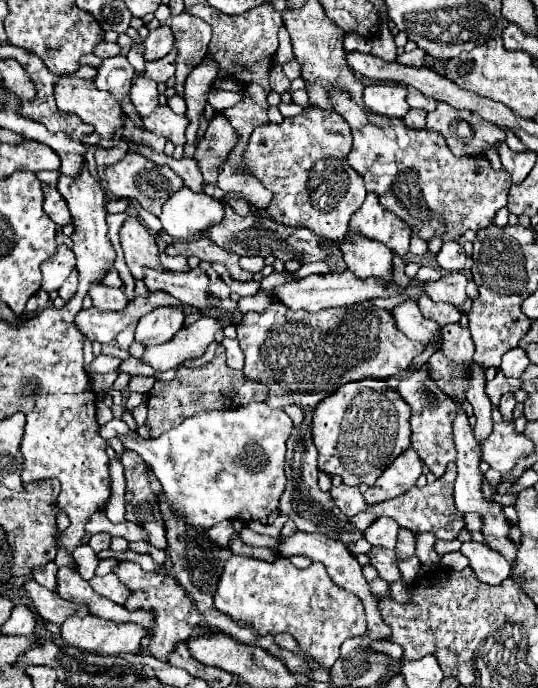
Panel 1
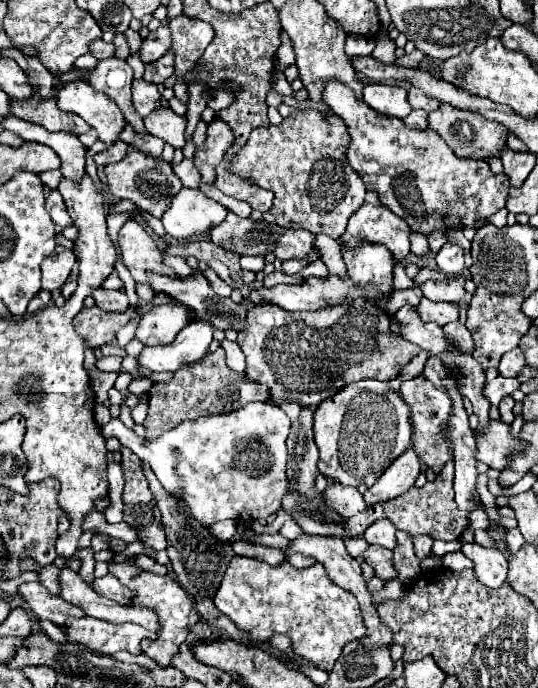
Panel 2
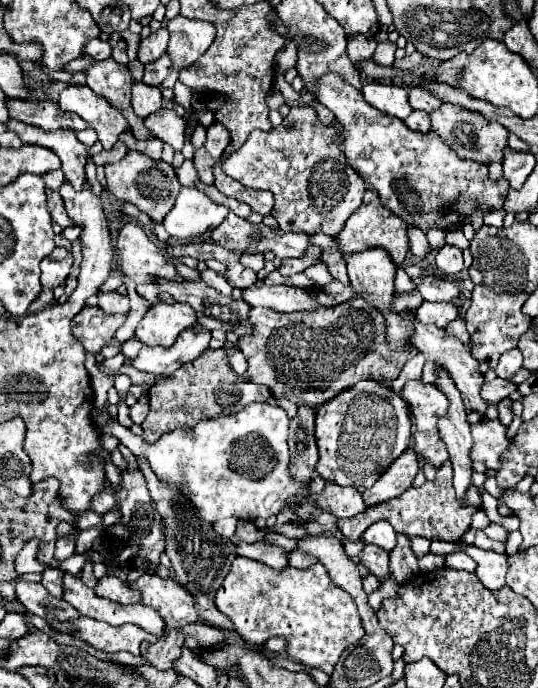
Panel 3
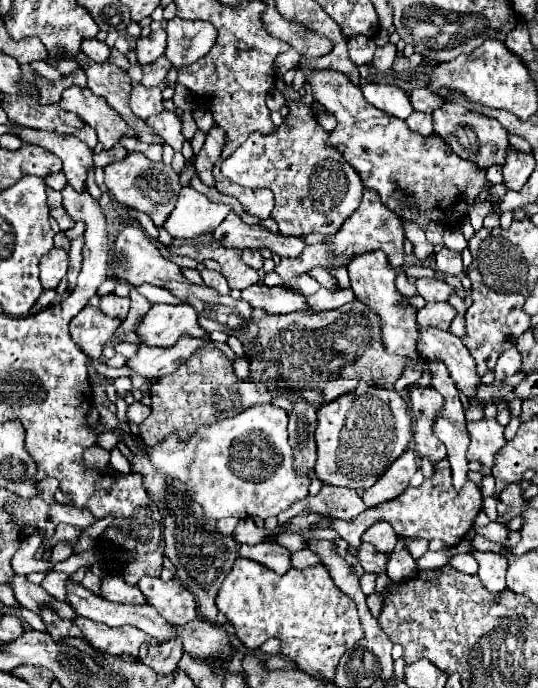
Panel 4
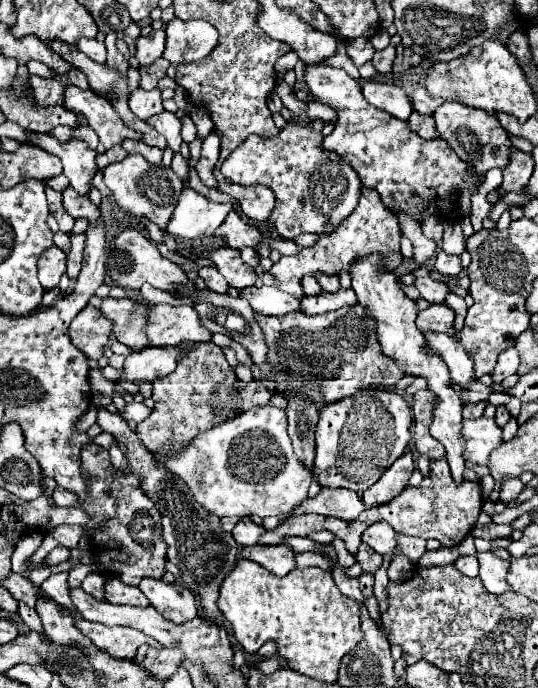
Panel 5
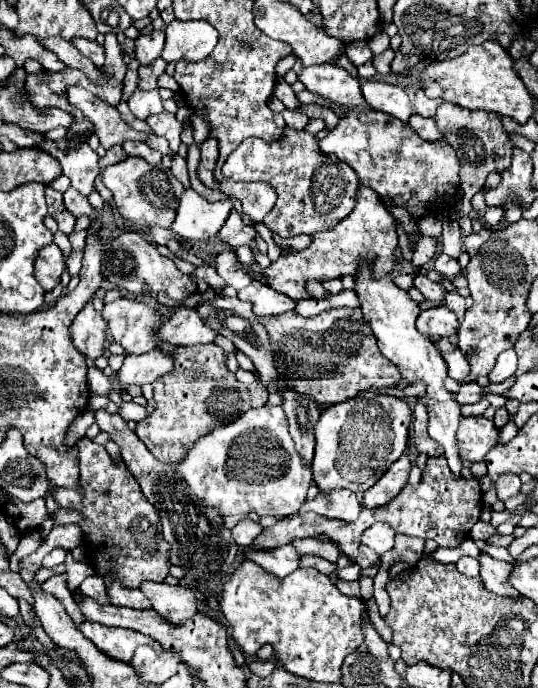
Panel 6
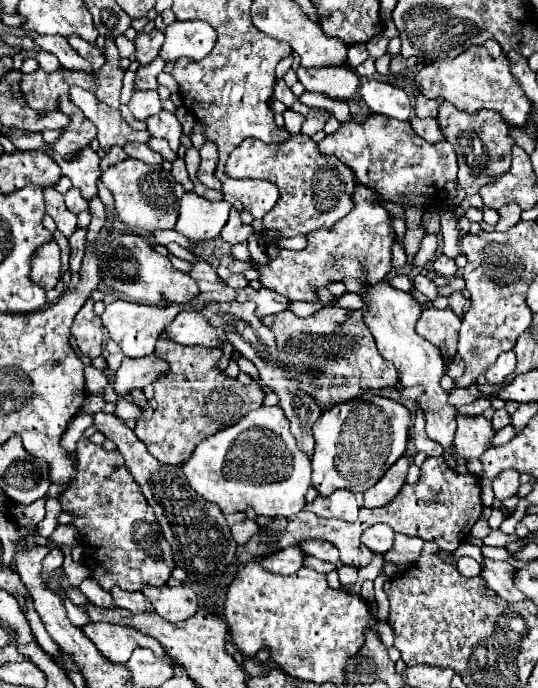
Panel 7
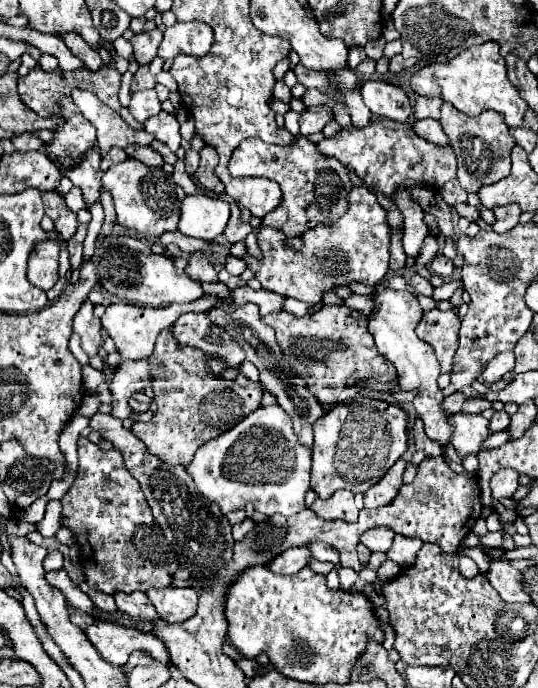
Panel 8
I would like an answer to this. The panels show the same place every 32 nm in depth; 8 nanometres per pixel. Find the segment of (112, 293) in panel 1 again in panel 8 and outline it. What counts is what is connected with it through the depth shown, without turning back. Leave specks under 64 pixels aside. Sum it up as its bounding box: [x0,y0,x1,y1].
[102,296,218,364]

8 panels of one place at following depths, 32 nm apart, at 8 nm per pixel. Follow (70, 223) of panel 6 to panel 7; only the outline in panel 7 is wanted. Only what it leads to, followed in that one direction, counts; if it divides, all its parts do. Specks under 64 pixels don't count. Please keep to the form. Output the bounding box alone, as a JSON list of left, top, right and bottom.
[48,202,76,238]

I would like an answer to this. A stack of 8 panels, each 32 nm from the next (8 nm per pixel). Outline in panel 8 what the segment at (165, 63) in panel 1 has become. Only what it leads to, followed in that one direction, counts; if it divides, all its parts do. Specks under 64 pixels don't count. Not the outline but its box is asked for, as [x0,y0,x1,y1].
[130,58,164,92]

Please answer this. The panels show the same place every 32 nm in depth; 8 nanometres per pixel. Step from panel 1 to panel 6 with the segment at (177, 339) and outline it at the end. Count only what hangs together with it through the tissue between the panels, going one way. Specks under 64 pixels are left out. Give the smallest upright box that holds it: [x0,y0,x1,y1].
[118,350,172,392]

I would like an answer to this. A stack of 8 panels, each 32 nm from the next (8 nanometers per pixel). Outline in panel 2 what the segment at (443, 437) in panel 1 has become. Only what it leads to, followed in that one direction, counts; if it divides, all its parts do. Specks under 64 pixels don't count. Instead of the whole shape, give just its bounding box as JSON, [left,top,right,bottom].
[400,376,452,472]

